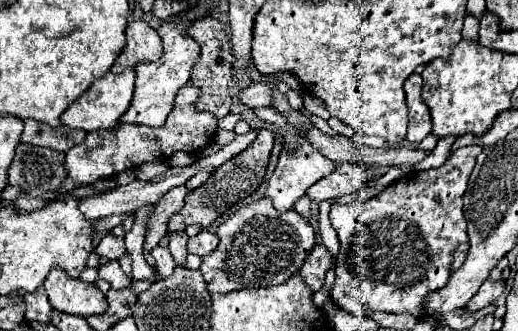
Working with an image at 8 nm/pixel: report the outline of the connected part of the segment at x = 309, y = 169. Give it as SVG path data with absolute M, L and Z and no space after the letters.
M272 107L254 109L254 113L256 113L262 121L274 125L274 127L282 133L282 137L284 137L284 145L282 145L282 153L280 153L280 157L278 157L278 165L276 165L276 169L274 169L270 181L268 181L268 187L266 187L266 197L272 199L272 203L274 203L274 207L276 207L278 211L286 211L286 209L290 209L290 207L294 205L296 199L300 199L300 197L306 193L306 189L308 189L312 183L316 183L318 179L330 175L330 173L334 171L334 163L332 163L330 159L326 159L326 157L310 143L310 139L306 139L306 131L294 127L286 117L282 117L282 113L274 111Z

